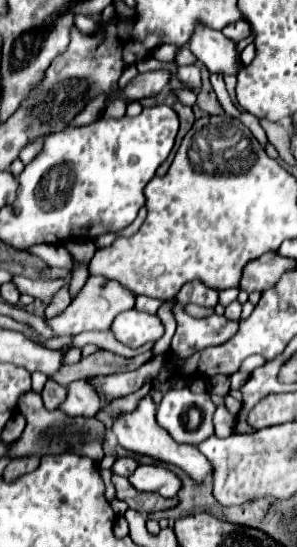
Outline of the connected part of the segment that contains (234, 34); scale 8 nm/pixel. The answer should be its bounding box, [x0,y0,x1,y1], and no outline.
[223,19,251,43]

